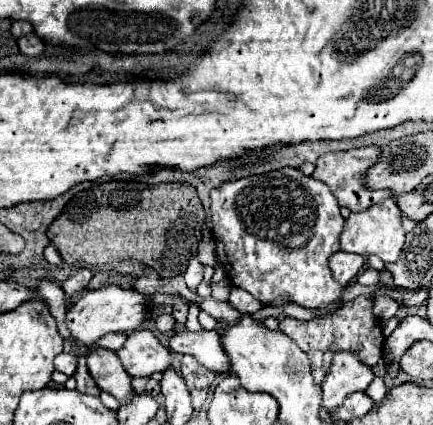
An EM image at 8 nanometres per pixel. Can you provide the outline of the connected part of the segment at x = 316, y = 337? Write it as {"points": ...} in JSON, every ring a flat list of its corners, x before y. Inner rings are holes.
{"points":[[364,295,356,297,344,303,340,309,336,309,332,315,328,313,326,317,318,317,314,321,300,321,294,317,286,317,280,321,280,331,286,333,310,357,312,377,318,387,322,387,332,357,340,351,356,353,356,357,364,361,364,365,368,367,374,367,382,359,384,335,382,335,380,321,372,313,372,297,364,297]]}

